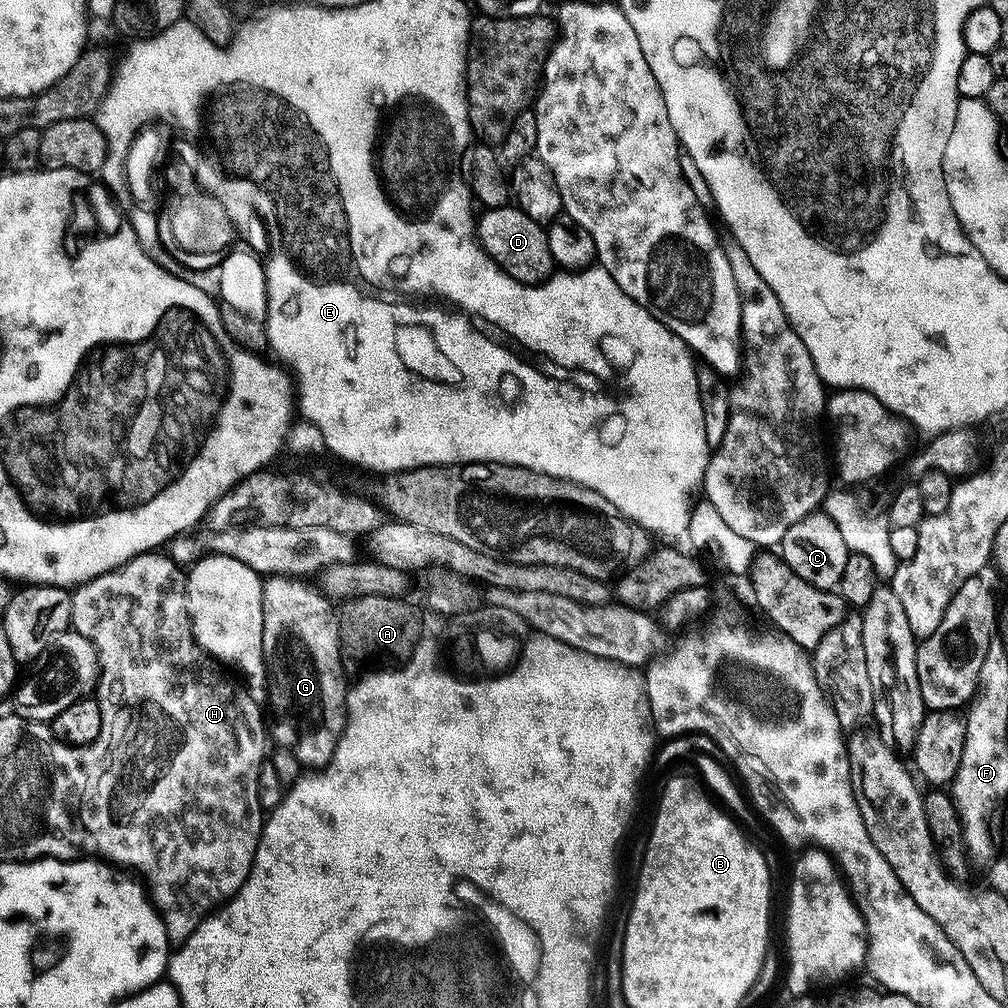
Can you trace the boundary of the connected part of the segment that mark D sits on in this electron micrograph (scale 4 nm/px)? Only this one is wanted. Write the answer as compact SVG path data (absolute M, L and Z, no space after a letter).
M519 206L489 208L478 220L478 239L486 254L510 278L523 284L541 285L557 271L558 265L550 254L550 242L545 225L539 224Z

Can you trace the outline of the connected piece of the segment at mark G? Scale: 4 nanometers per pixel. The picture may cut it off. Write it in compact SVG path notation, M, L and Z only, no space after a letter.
M270 576L264 580L264 589L262 590L262 654L264 655L264 670L266 673L266 689L268 688L268 708L266 704L266 716L270 721L270 736L276 739L275 747L277 749L287 749L292 752L294 758L305 769L319 770L324 768L330 762L334 750L338 746L338 738L342 738L344 723L348 717L348 689L349 685L344 684L344 671L346 665L340 656L340 617L333 601L322 594L315 587L310 588L303 581L290 576Z

